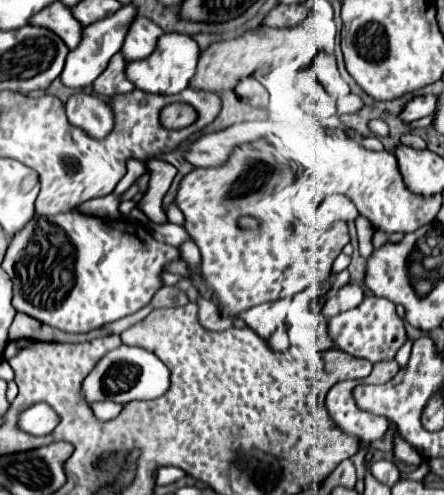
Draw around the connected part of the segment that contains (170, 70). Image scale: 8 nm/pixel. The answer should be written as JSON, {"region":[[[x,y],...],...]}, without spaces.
{"region":[[[163,33],[157,39],[157,47],[149,57],[129,61],[125,65],[125,77],[135,85],[135,89],[141,89],[145,93],[175,95],[179,91],[187,89],[189,79],[193,77],[193,71],[197,67],[197,57],[199,57],[199,45],[189,35]]]}

